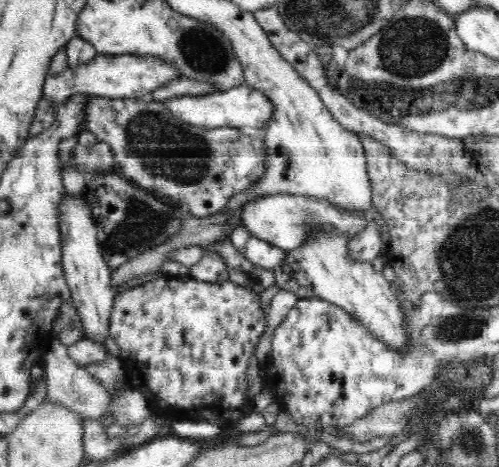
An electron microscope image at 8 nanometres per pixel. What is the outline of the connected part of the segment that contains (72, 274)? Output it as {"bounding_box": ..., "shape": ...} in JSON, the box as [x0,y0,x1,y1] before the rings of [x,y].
{"bounding_box":[62,192,116,345],"shape":[[[64,192],[62,202],[62,233],[63,233],[63,269],[66,282],[71,290],[73,307],[80,316],[83,336],[101,345],[111,336],[111,313],[114,306],[116,290],[111,282],[112,268],[102,258],[97,239],[97,228],[92,218],[90,205],[83,194],[70,196]]]}

